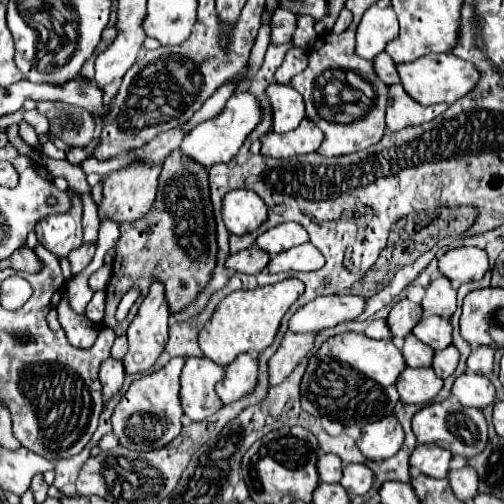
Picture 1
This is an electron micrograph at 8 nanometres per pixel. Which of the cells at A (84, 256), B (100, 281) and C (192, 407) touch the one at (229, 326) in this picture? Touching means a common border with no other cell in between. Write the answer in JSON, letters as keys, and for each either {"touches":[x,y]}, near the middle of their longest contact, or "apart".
{"A":"apart","B":"apart","C":{"touches":[213,361]}}

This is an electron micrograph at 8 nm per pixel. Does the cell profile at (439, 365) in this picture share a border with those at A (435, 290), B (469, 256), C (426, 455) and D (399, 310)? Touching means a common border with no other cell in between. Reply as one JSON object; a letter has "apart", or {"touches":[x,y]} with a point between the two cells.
{"A":"apart","B":"apart","C":"apart","D":"apart"}

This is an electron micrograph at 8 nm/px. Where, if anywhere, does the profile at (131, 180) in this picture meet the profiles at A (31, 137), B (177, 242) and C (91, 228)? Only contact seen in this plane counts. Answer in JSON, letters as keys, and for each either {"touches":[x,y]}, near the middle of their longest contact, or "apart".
{"A":"apart","B":{"touches":[152,203]},"C":{"touches":[98,213]}}

